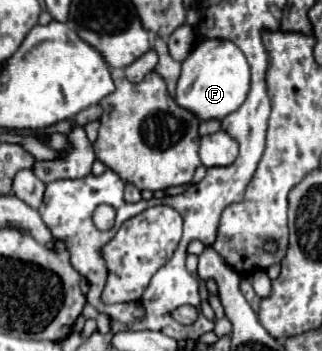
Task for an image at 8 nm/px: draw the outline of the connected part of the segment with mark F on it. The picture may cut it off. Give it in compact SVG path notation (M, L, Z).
M203 39L183 61L175 101L201 121L211 119L221 121L243 105L247 93L249 93L249 65L241 49L231 41Z

